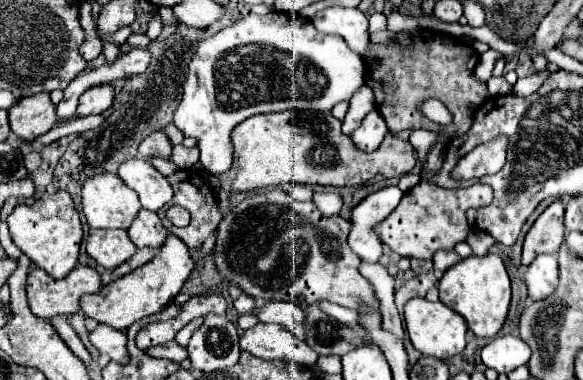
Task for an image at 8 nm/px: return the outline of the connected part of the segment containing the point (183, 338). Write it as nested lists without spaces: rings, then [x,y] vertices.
[[[201,317],[199,319],[193,319],[189,325],[185,325],[177,335],[175,335],[175,341],[181,345],[181,347],[187,347],[187,343],[189,343],[189,337],[193,335],[193,331],[197,329],[197,325],[201,323]]]

